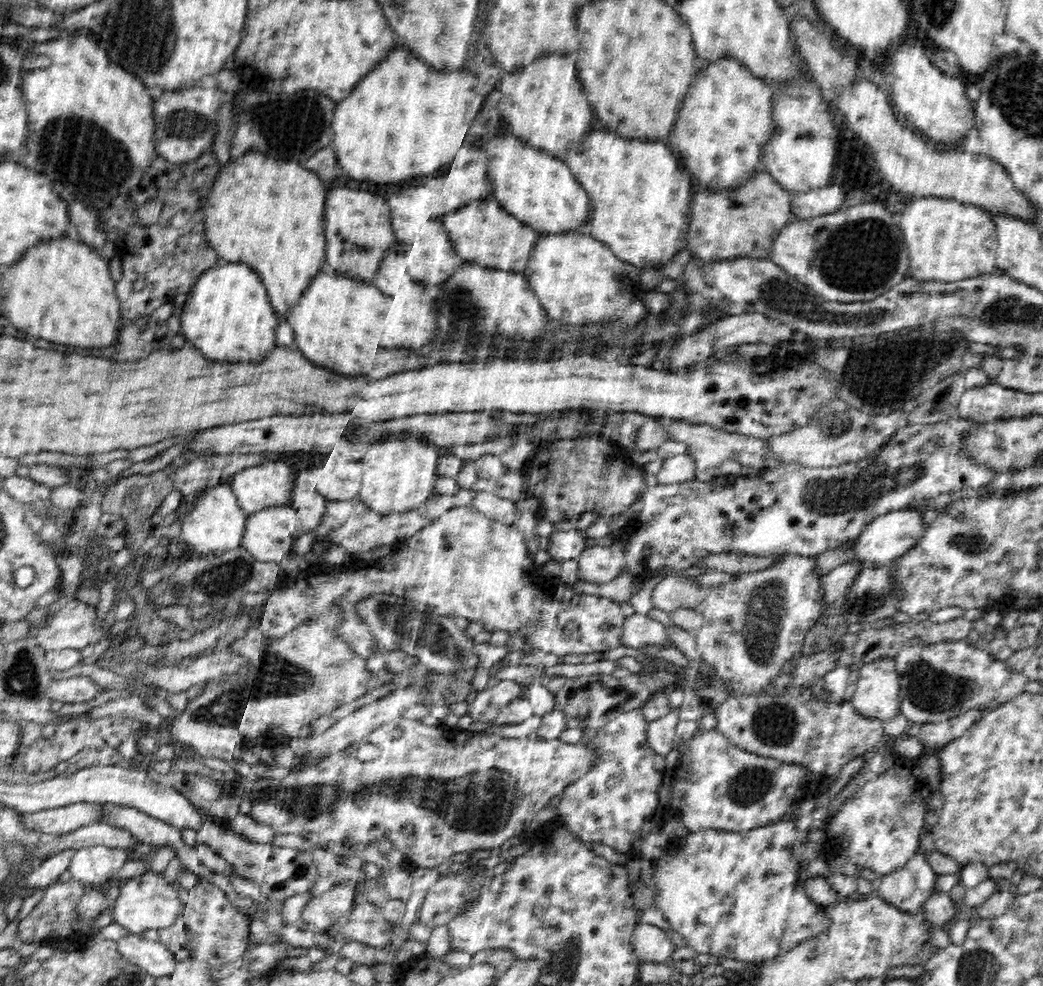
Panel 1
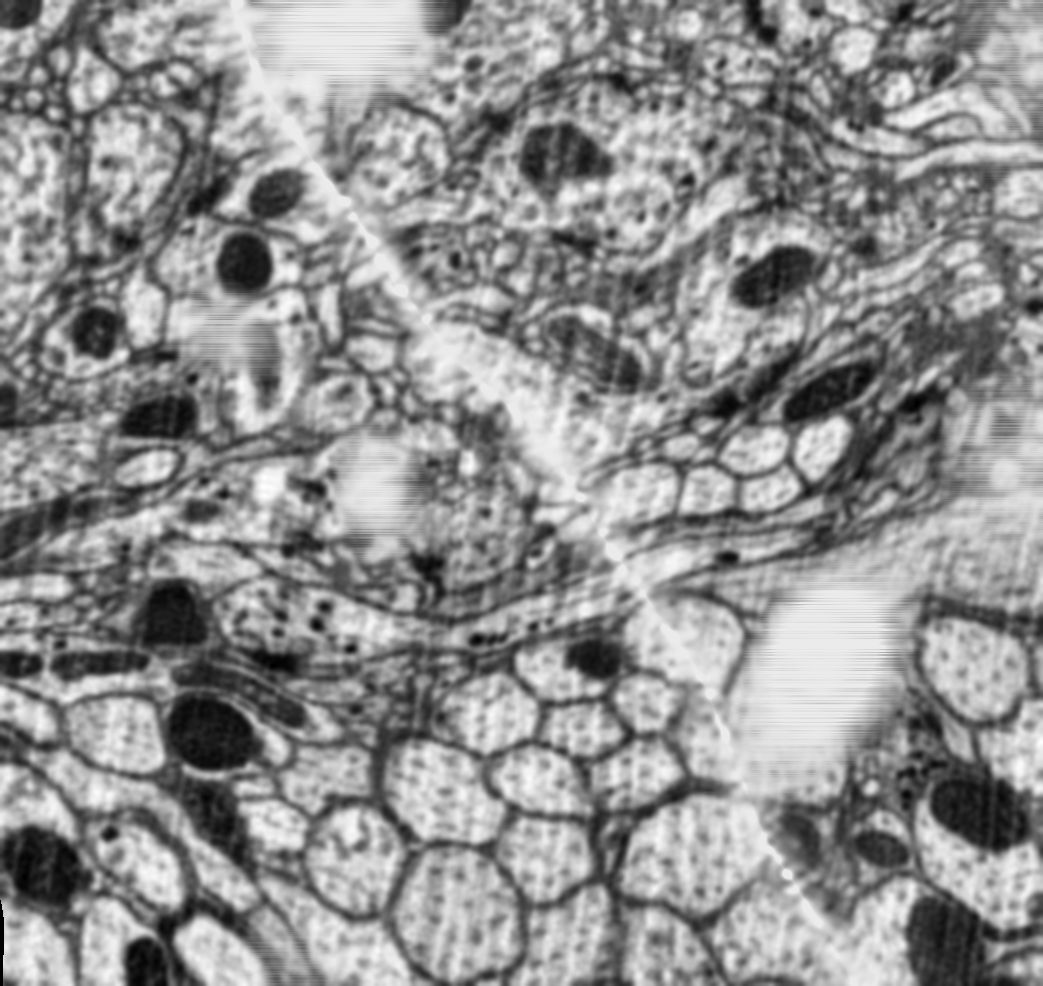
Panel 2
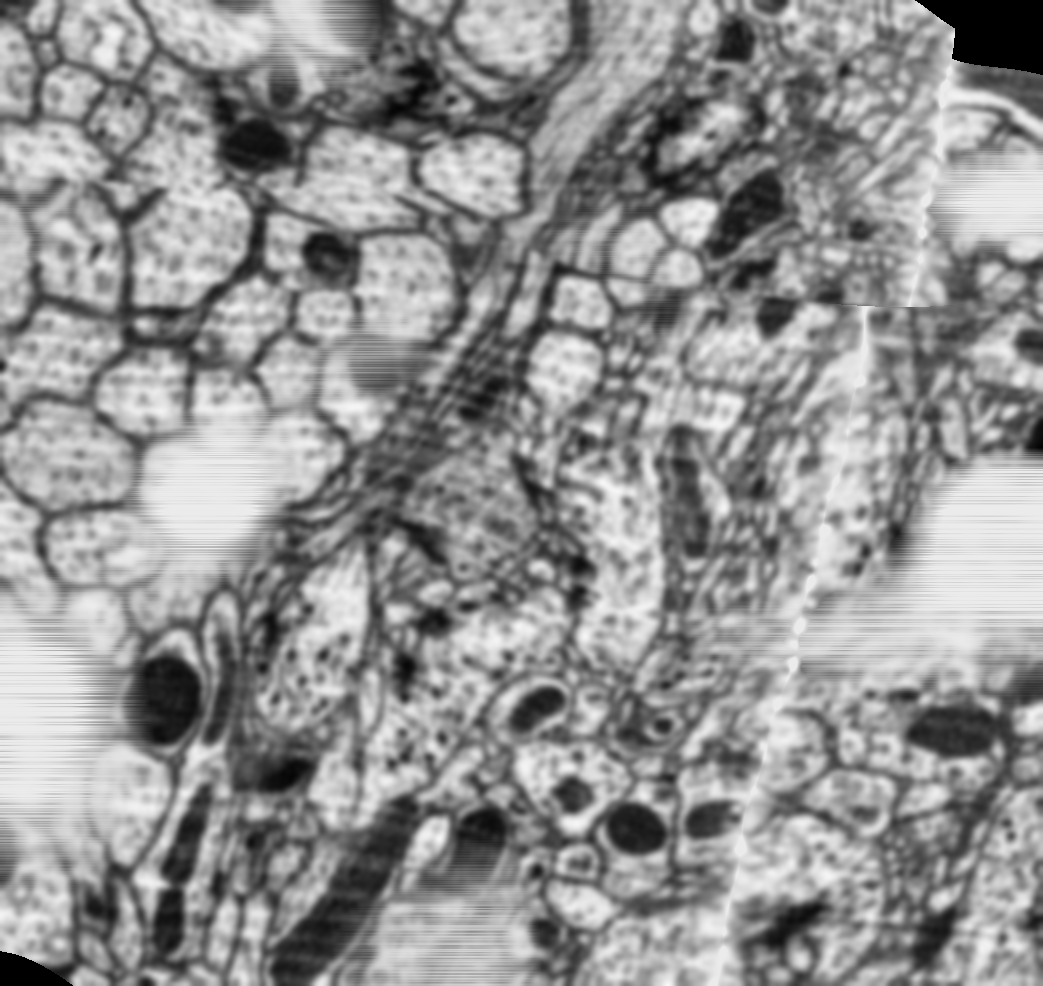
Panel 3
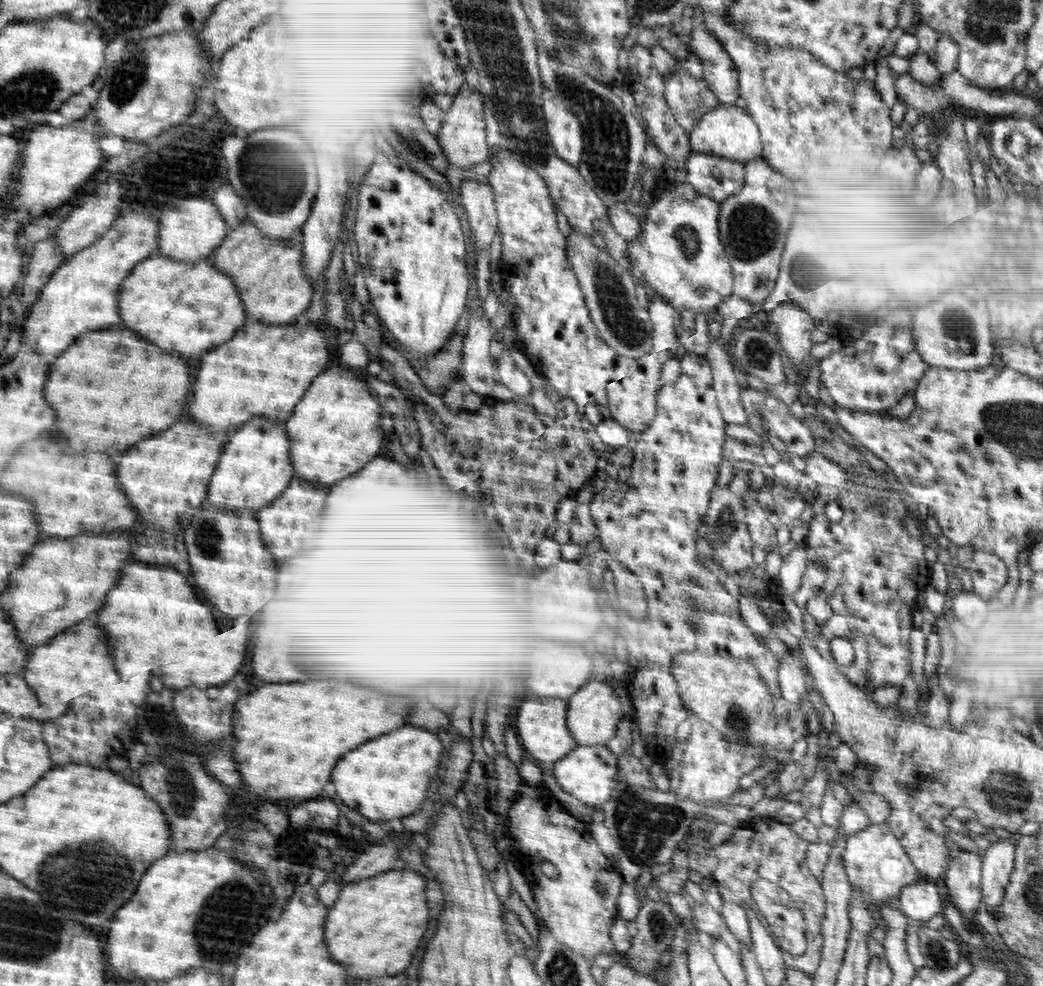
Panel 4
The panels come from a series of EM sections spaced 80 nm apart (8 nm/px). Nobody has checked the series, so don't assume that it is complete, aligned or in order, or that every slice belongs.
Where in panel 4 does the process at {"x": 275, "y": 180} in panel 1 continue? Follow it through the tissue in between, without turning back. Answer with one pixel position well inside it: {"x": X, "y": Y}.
{"x": 288, "y": 738}

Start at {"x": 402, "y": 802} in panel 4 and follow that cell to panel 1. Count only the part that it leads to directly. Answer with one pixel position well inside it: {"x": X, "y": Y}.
{"x": 226, "y": 317}

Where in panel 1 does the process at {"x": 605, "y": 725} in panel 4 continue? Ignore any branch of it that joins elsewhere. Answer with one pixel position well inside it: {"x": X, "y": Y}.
{"x": 279, "y": 538}

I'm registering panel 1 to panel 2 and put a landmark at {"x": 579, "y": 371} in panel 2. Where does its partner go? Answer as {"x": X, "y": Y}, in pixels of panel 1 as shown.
{"x": 451, "y": 623}

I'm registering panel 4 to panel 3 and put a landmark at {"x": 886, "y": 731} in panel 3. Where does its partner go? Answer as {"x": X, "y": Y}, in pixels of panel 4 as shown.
{"x": 957, "y": 408}

